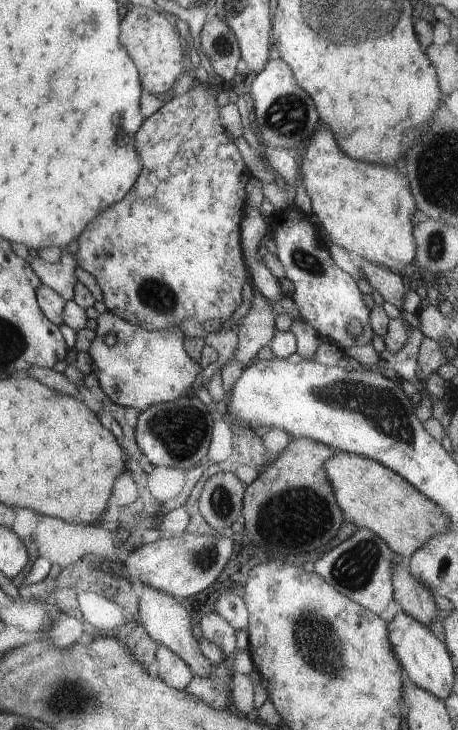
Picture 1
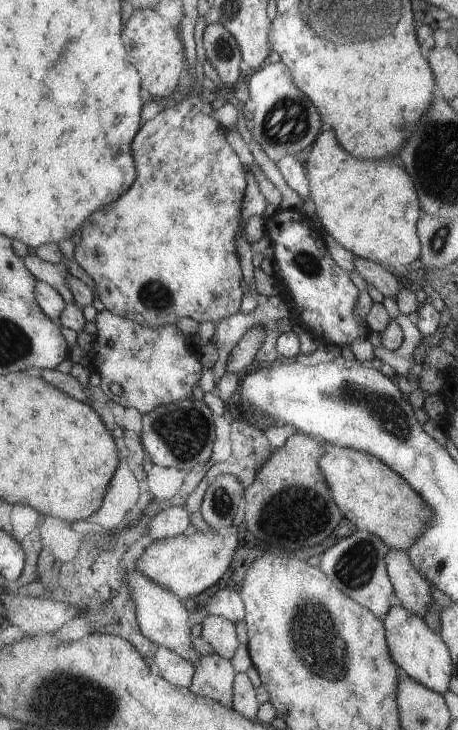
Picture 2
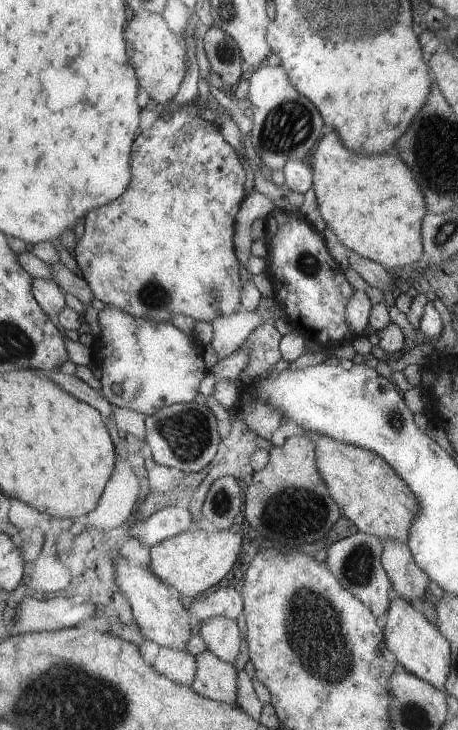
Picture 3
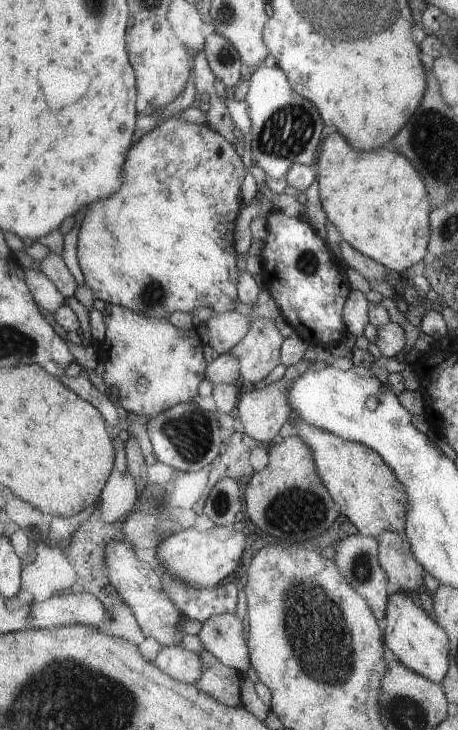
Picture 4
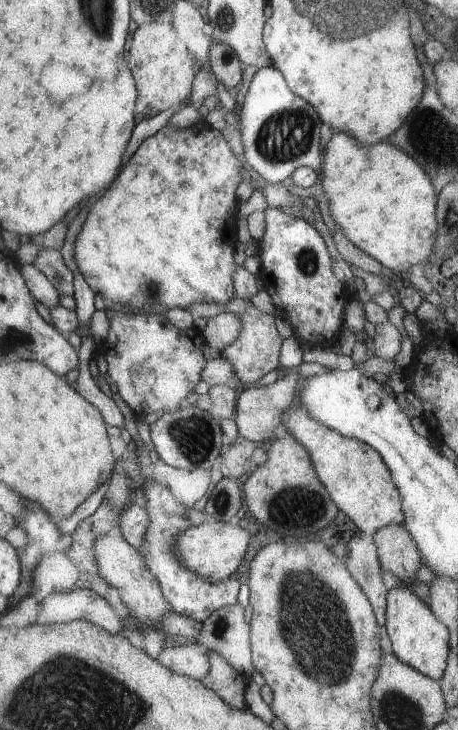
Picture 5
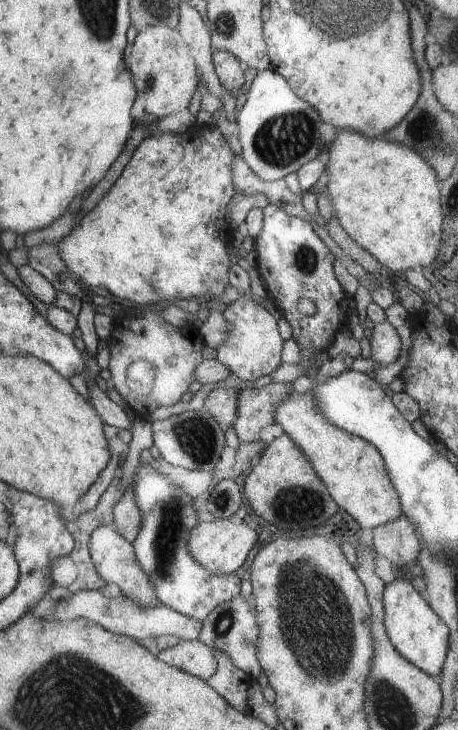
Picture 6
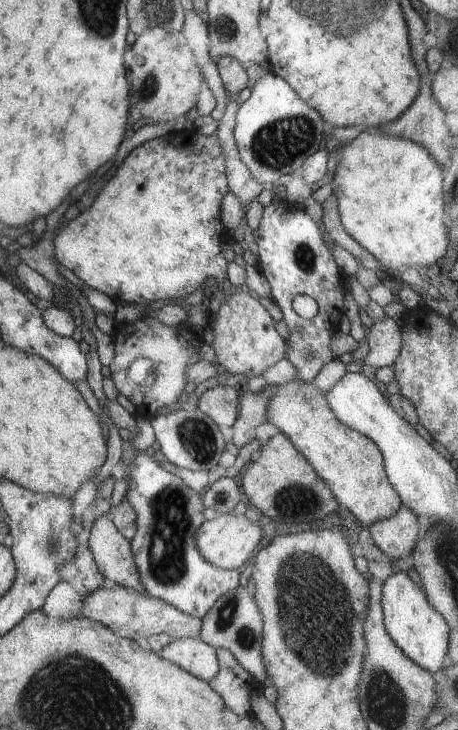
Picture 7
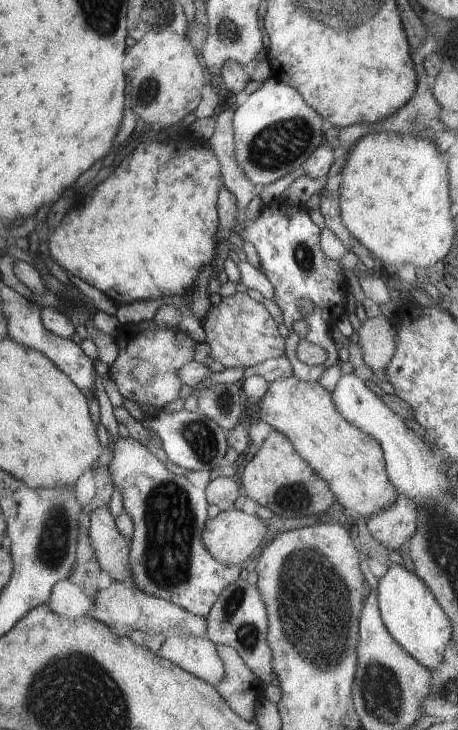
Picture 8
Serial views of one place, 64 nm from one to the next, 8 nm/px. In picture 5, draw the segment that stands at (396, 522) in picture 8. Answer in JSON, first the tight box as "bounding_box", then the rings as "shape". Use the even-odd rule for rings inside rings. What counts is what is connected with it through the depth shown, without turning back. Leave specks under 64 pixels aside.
{"bounding_box":[373,525,423,586],"shape":[[[386,525],[373,534],[379,561],[385,570],[398,576],[402,584],[413,586],[416,572],[423,565],[414,539],[402,525]]]}

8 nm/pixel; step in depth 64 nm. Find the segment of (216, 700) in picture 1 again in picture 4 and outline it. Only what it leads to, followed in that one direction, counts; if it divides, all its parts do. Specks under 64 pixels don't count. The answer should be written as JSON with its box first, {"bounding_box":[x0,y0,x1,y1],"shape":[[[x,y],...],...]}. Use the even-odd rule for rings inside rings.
{"bounding_box":[195,650,242,706],"shape":[[[202,650],[199,657],[203,664],[203,674],[195,685],[226,706],[240,705],[242,674],[222,664],[210,651]]]}

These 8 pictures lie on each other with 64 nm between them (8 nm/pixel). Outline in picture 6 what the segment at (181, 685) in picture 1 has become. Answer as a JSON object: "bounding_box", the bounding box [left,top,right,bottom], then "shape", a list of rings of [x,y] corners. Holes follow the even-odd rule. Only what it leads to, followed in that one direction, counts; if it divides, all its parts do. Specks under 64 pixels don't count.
{"bounding_box":[157,640,217,680],"shape":[[[198,640],[180,641],[173,647],[161,650],[157,657],[166,664],[202,680],[210,678],[217,667],[213,649]]]}

